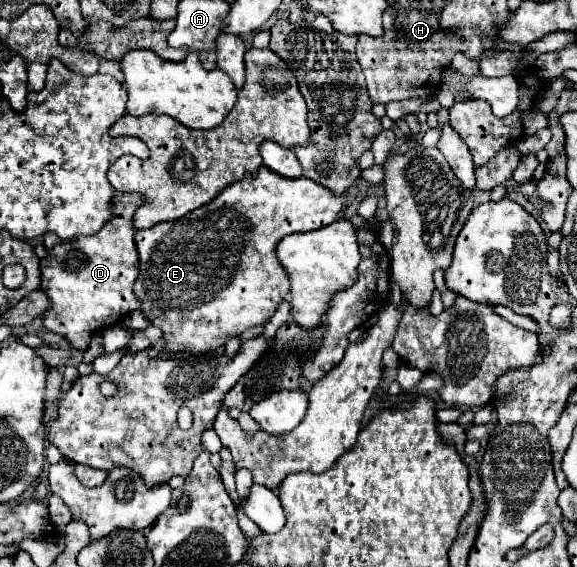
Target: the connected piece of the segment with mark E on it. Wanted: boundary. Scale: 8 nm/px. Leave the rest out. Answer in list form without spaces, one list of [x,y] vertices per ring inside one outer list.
[[[260,166],[256,174],[230,184],[212,202],[196,208],[184,218],[138,230],[136,248],[140,252],[140,276],[134,284],[134,292],[142,302],[142,312],[164,332],[168,340],[166,350],[212,352],[248,328],[266,324],[290,292],[288,272],[278,264],[276,256],[278,242],[288,234],[318,230],[332,224],[340,218],[346,202],[346,192],[334,194],[326,186],[306,180],[304,176],[284,178]]]

